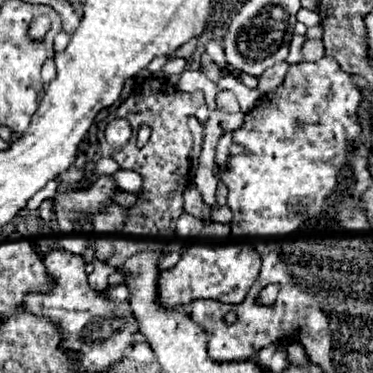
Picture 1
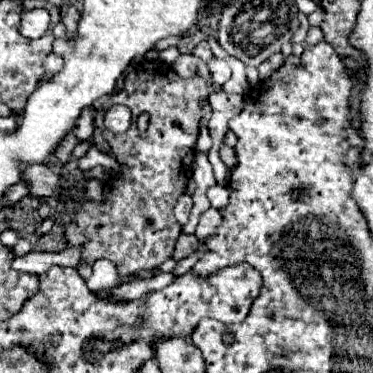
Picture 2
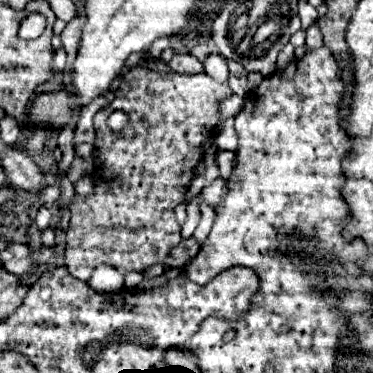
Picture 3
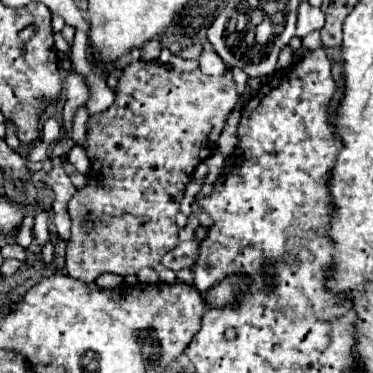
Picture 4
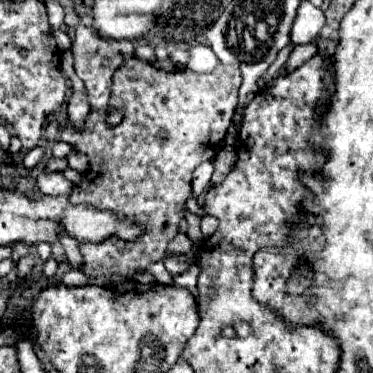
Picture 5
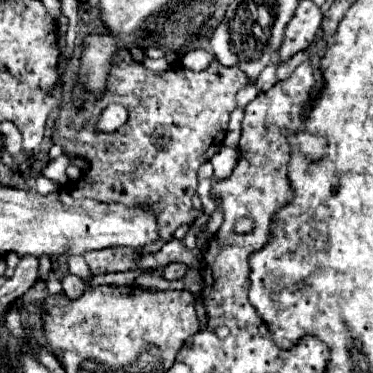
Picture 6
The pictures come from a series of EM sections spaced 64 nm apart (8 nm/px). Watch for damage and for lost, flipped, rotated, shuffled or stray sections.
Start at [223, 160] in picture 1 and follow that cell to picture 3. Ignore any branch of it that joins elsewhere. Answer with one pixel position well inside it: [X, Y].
[227, 160]

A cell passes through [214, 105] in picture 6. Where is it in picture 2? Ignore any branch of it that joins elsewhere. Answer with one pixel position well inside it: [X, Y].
[136, 229]

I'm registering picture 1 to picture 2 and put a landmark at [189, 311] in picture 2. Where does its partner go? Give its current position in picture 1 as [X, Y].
[188, 292]

